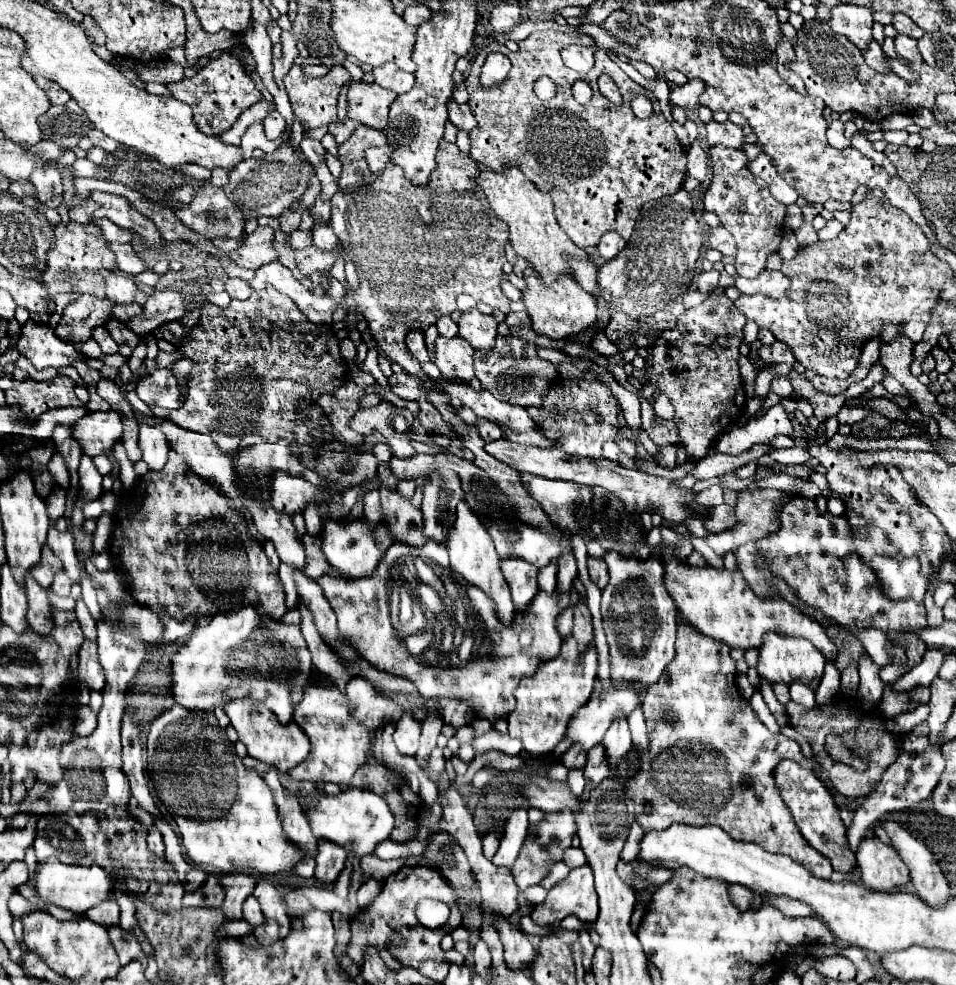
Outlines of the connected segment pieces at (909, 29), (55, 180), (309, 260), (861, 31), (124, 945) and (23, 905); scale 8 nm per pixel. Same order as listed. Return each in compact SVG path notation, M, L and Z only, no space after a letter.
M895 14L891 24L895 26L895 30L897 30L899 34L907 34L907 36L913 36L913 38L921 38L921 36L925 34L921 28L917 28L917 26L913 24L913 20L905 18L903 14Z
M45 164L43 168L35 170L31 176L31 184L35 186L35 198L39 202L47 202L51 196L61 194L61 174L53 164Z
M307 246L303 250L295 250L295 262L297 268L301 270L303 276L311 276L313 272L321 272L321 270L329 270L333 266L333 262L337 260L339 250L335 248L333 252L321 252L315 246Z
M837 4L835 8L831 8L829 24L833 32L847 36L859 50L867 50L869 42L873 40L873 14L867 8L853 4Z
M113 926L113 928L109 928L109 938L111 938L113 948L119 954L121 966L125 966L133 960L139 960L143 966L147 966L147 956L143 954L139 942L131 934L125 934L119 926Z
M13 894L13 896L11 896L11 900L9 900L9 908L11 908L11 912L13 912L13 916L15 916L15 918L21 918L23 914L27 914L27 912L29 912L27 902L25 902L19 894Z

